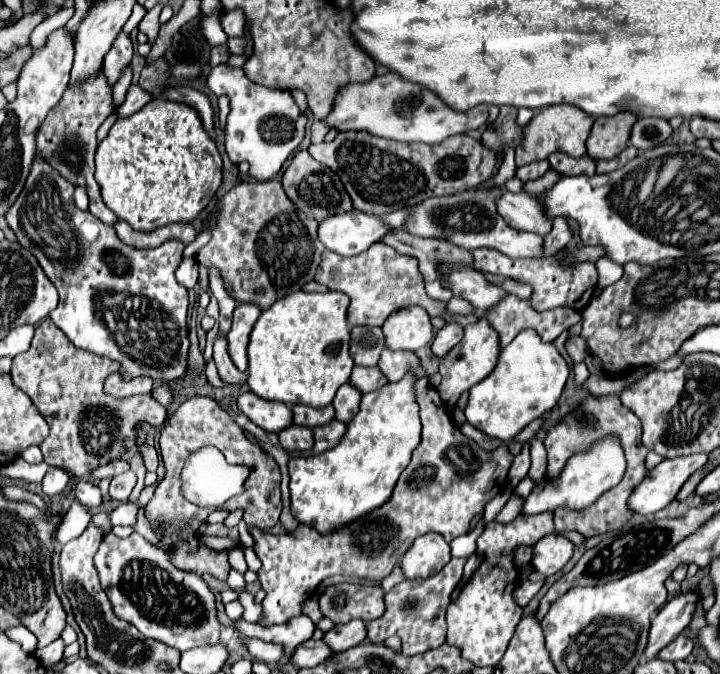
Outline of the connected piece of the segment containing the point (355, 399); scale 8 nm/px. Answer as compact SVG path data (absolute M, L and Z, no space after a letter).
M344 383L332 401L332 405L336 409L336 419L340 419L342 423L348 423L356 415L360 399L362 399L362 393L356 387L352 387L350 383Z

